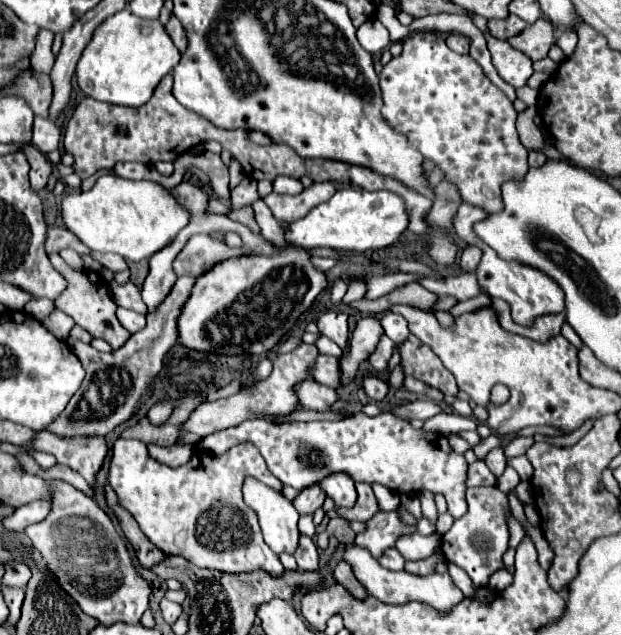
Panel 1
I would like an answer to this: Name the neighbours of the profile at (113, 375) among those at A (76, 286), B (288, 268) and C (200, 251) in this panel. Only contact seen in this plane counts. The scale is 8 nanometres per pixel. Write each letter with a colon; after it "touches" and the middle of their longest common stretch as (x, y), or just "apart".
A: touches (124, 344)
B: touches (180, 310)
C: touches (187, 276)

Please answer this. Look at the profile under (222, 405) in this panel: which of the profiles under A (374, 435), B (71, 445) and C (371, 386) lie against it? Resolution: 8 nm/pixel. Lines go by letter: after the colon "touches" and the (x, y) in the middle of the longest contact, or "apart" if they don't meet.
A: touches (233, 426)
B: apart
C: apart

